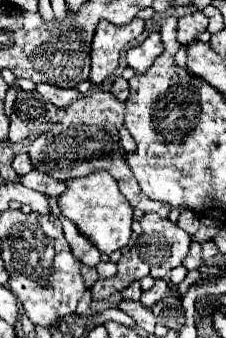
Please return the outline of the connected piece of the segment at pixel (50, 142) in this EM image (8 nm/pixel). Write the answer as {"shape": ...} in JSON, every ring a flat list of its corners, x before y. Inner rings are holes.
{"shape":[[97,91,87,95,85,101,83,99,85,97,77,99,67,109,59,109,59,119,43,127,43,135,39,133,39,137,27,145,27,153,31,155,35,169,43,173,51,173,51,177,57,179,83,177,105,169,119,183,119,189,125,193,133,209,169,217,171,205,163,201,153,201,141,193,139,183,135,181,133,171,127,163,127,153,119,143,119,129,123,127,125,103,117,101,117,97,111,91]]}

